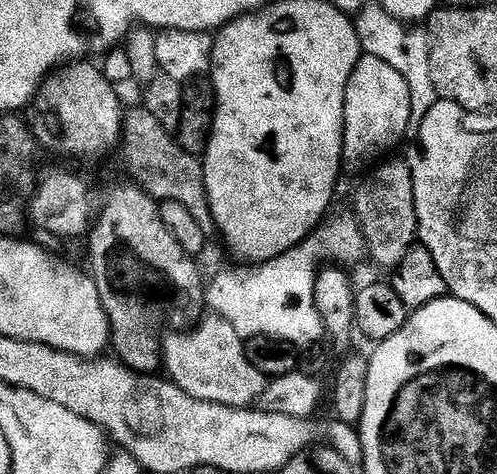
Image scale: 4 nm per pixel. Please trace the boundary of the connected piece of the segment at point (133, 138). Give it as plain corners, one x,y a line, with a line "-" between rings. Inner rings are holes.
142,107
128,108
123,115
123,131
117,146
117,154
123,160
127,173
134,184
139,185
150,197
159,201
176,201
192,212
203,234
216,232
205,191
202,160
190,150
179,146
172,130
167,129
149,111

